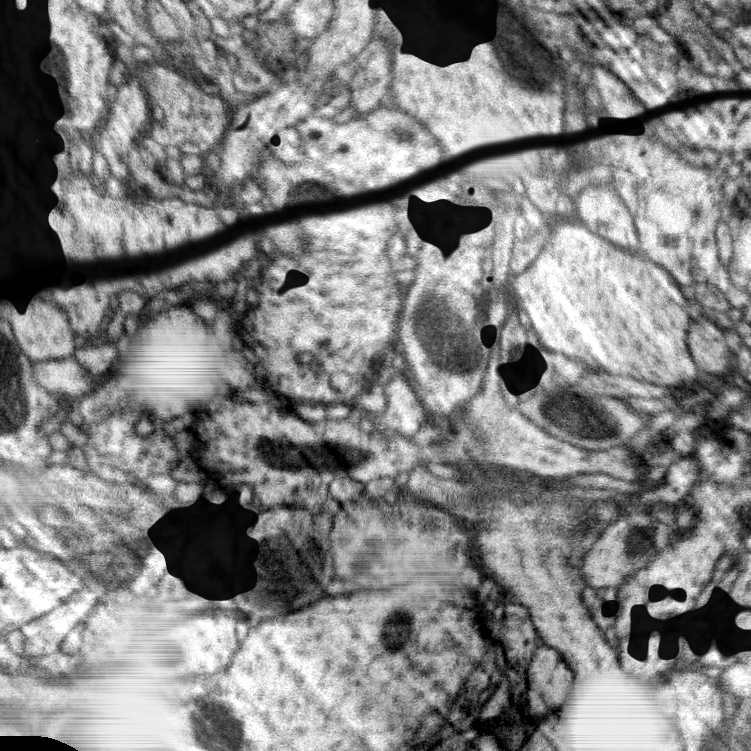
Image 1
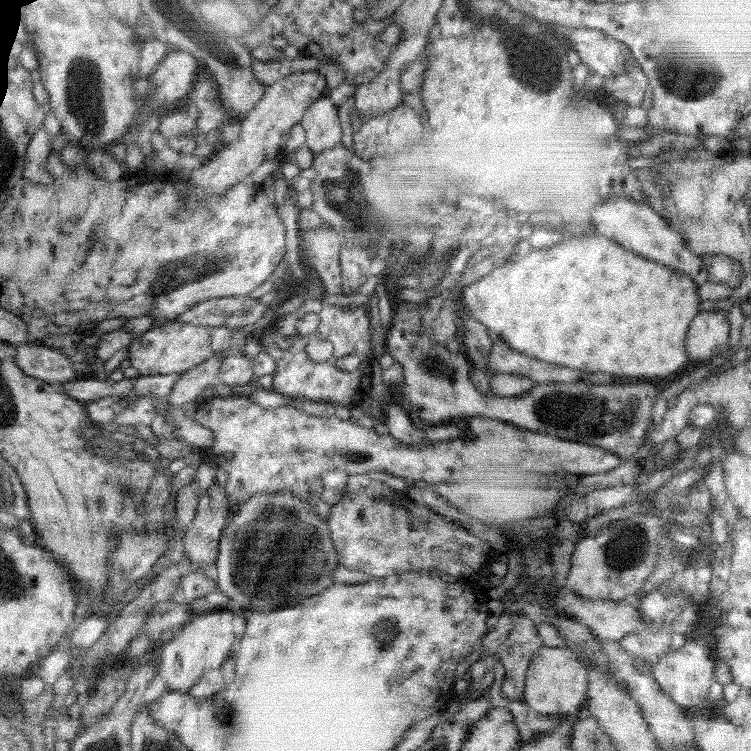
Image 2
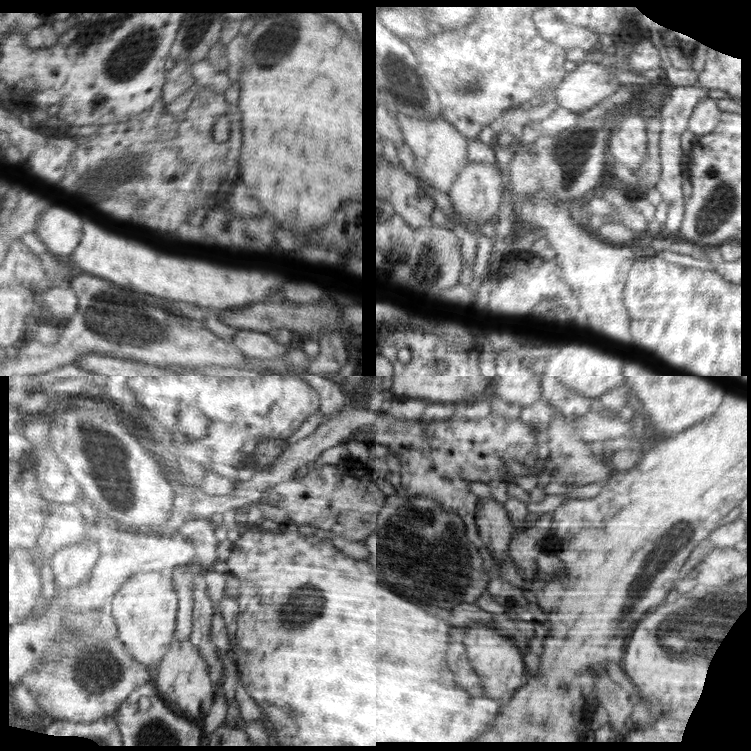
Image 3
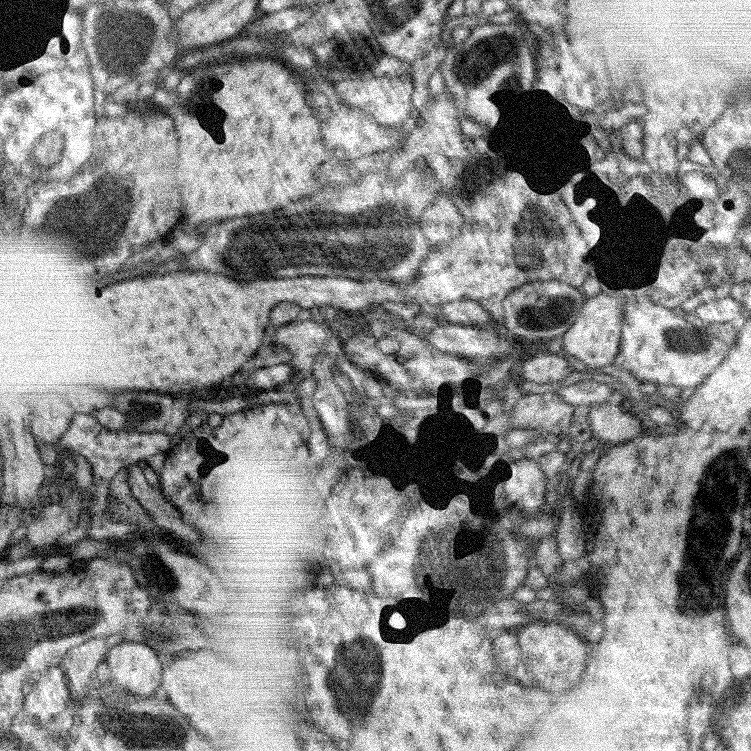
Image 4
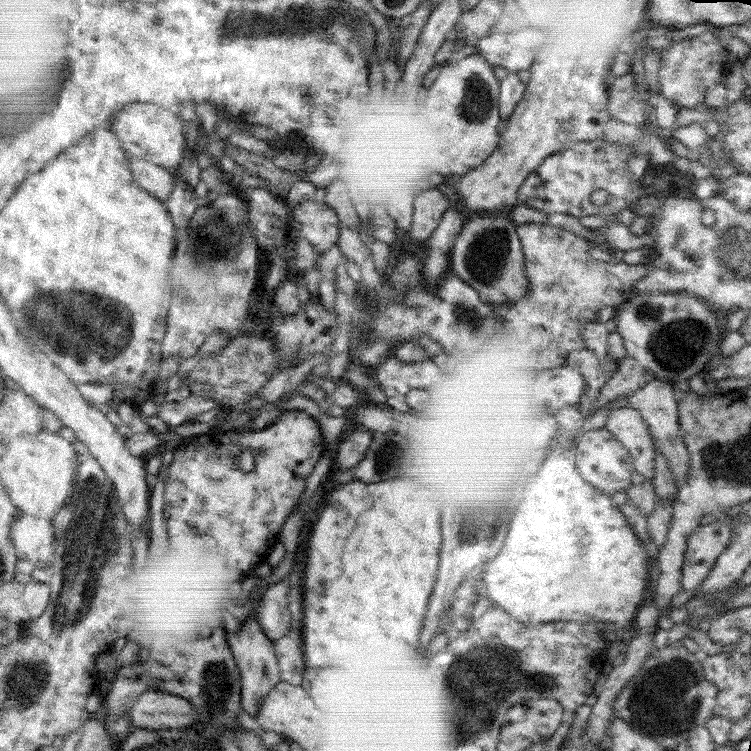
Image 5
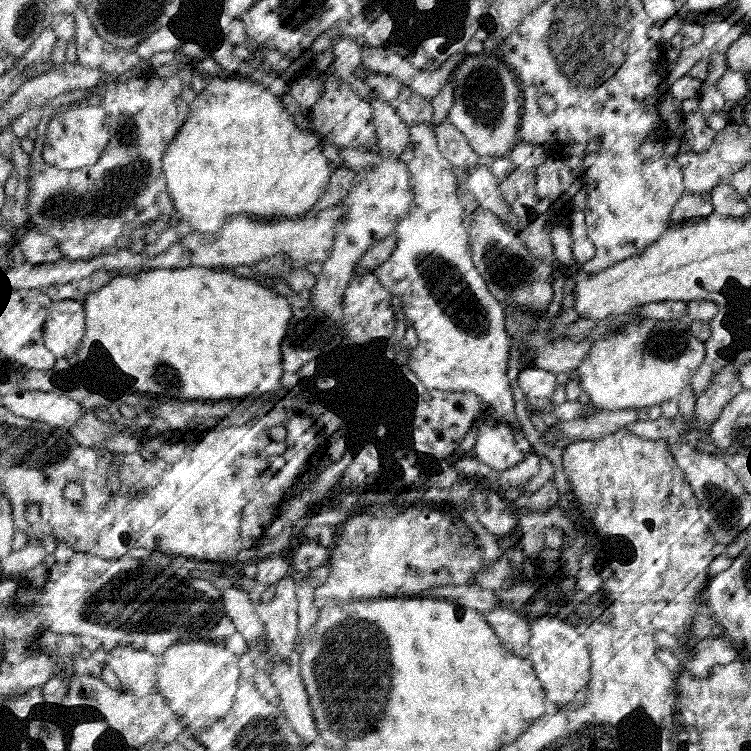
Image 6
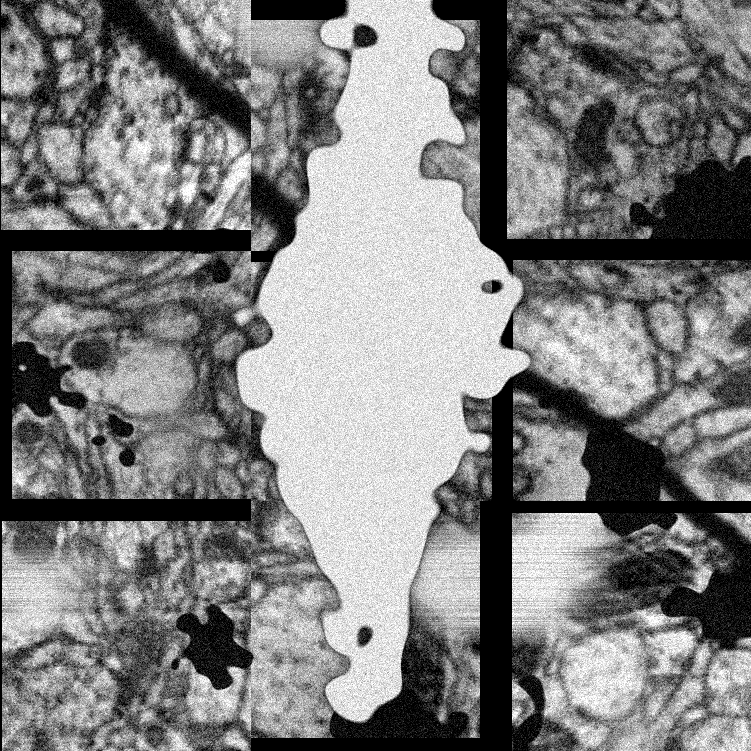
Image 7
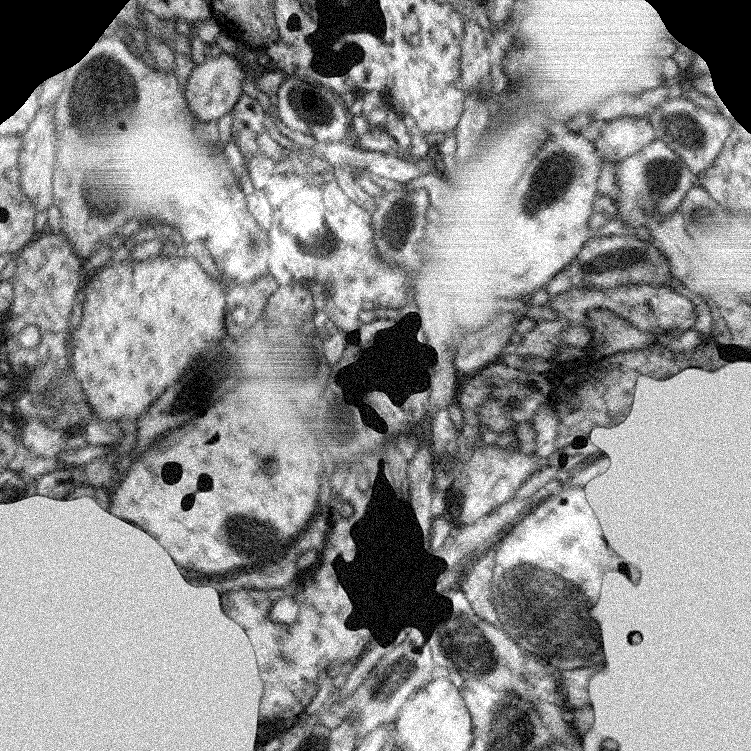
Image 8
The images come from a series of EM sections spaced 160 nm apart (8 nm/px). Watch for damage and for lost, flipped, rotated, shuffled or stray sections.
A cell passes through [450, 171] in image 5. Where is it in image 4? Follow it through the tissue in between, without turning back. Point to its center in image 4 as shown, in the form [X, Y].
[660, 348]

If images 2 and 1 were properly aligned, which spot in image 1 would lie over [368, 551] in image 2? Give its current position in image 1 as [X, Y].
[373, 556]

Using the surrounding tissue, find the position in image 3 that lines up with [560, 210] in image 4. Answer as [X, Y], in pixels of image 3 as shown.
[570, 293]

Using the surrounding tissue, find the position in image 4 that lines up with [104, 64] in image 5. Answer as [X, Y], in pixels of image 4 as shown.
[618, 718]

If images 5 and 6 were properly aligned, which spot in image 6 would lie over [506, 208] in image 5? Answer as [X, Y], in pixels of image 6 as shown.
[570, 289]

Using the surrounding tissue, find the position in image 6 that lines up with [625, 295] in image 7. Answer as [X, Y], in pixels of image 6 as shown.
[109, 280]

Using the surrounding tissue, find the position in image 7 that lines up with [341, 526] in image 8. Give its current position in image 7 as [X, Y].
[519, 435]

